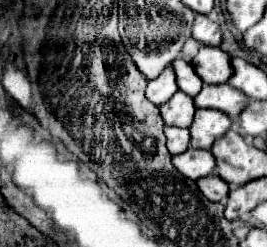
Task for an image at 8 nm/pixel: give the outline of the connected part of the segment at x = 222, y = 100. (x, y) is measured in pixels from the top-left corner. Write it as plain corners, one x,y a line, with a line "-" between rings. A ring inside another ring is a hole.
203,84
203,90
195,96
197,108
215,108
225,112
227,116
235,118
239,116
239,110
247,106
249,98
245,94
239,94
239,90
233,90
233,86
227,84

